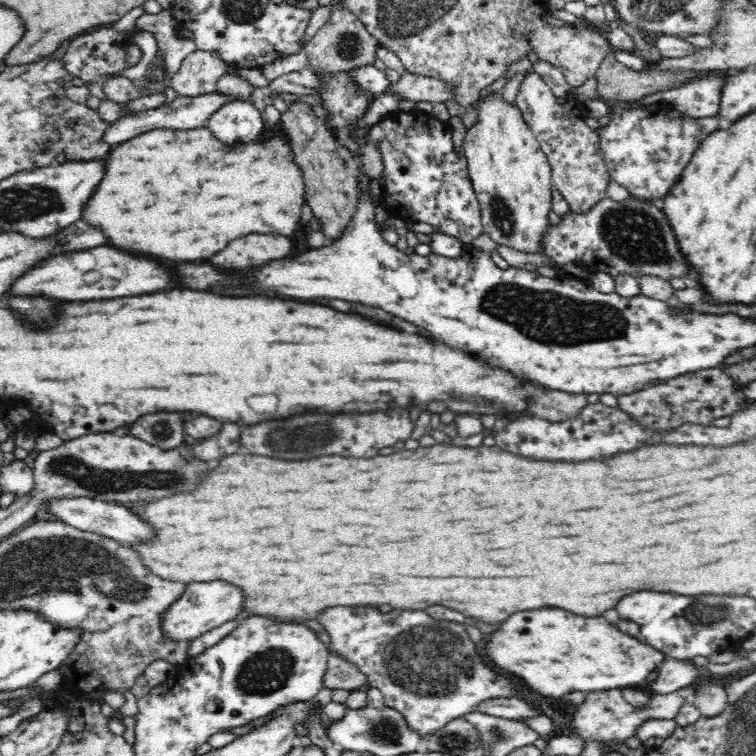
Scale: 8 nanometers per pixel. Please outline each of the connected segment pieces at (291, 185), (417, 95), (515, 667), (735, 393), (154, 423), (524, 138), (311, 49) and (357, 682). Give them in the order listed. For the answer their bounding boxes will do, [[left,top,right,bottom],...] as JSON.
[[82,126,304,260],[365,73,453,104],[484,608,666,698],[618,368,746,432],[130,412,184,450],[463,90,552,252],[304,5,380,74],[324,650,371,690]]

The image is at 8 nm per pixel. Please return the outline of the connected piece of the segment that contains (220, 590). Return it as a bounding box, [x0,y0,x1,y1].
[160,580,244,642]

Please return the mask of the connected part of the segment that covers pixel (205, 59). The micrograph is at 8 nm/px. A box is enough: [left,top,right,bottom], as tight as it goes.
[172,49,230,96]

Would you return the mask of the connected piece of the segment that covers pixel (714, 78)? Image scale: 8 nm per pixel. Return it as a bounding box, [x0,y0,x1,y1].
[642,70,738,118]

